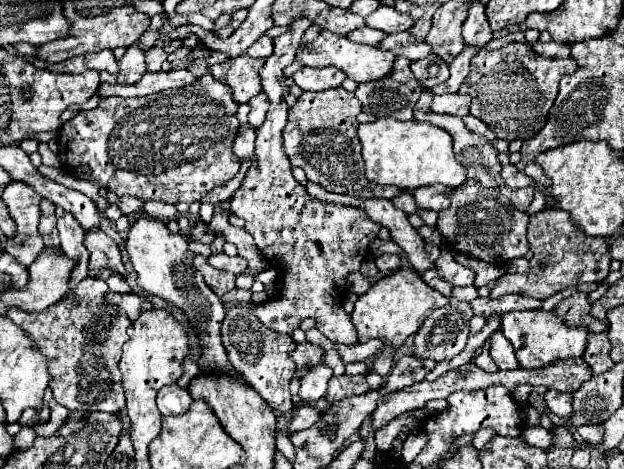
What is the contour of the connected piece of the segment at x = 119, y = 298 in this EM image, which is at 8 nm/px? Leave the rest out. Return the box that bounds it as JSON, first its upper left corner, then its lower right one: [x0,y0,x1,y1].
[104,292,146,320]

